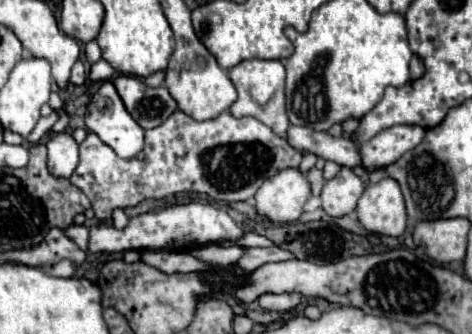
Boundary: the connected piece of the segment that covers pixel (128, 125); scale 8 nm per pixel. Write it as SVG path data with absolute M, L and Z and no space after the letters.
M104 80L96 94L92 96L86 112L86 128L94 132L104 144L108 144L120 158L134 158L142 146L144 146L144 130L134 122L134 118L126 112L114 84L110 80Z

